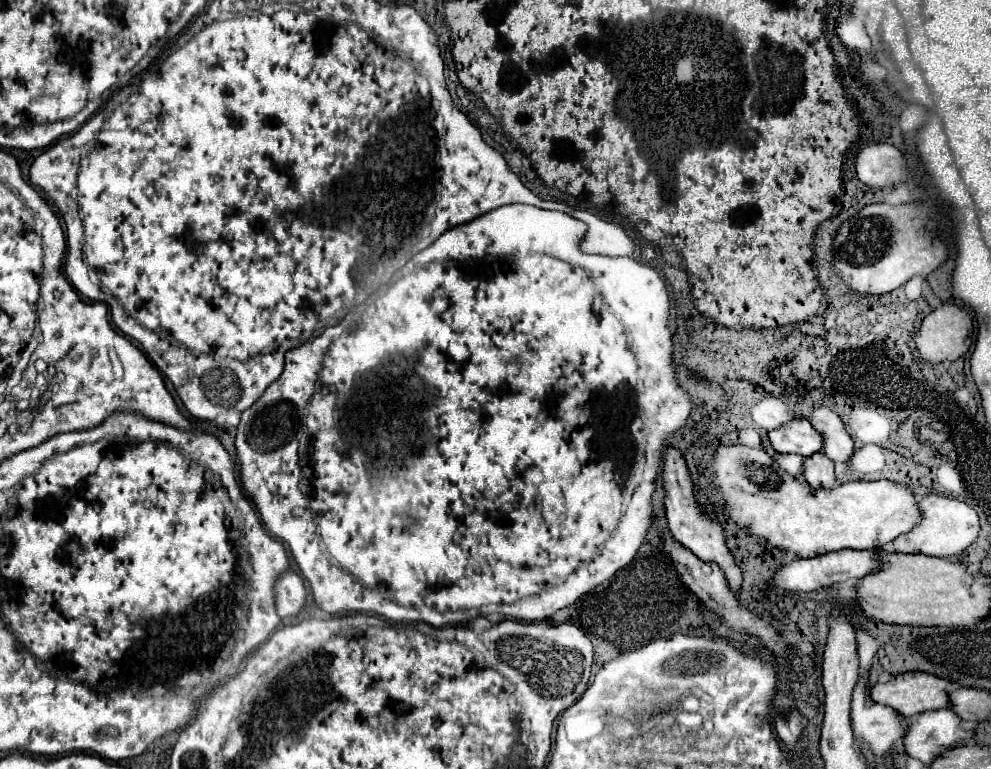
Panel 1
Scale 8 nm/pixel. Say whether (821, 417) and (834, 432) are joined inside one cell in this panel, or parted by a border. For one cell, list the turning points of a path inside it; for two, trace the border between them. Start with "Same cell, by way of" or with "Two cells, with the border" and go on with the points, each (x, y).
Same cell, by way of (831, 423)

